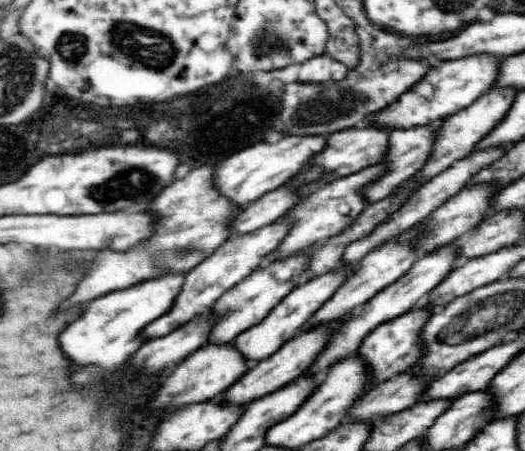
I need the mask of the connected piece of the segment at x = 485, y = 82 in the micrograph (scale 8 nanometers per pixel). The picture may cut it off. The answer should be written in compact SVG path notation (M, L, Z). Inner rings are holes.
M477 55L467 56L457 61L444 61L436 65L425 77L416 83L405 95L398 97L391 107L379 111L377 125L385 125L385 130L394 128L404 130L415 128L418 125L435 125L441 119L459 110L473 105L476 99L486 94L496 82L497 66L504 56Z

